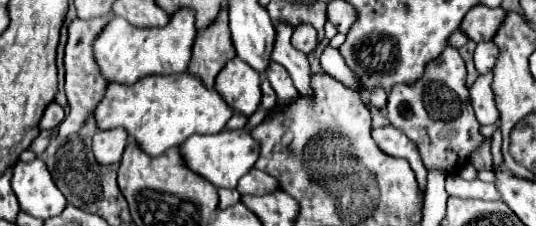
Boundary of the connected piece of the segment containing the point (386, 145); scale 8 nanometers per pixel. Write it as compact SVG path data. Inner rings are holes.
M386 125L386 127L380 127L380 129L372 129L372 137L384 153L410 161L412 169L416 171L416 179L418 179L420 187L422 189L426 187L426 173L428 171L424 169L424 163L420 161L420 153L418 153L416 145L404 133L400 133L400 129Z

